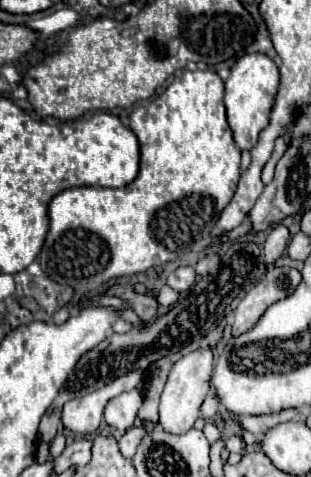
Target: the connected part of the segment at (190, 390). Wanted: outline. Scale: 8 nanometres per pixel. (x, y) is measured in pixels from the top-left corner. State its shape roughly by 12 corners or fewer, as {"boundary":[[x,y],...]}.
{"boundary":[[212,351],[174,363],[160,395],[160,427],[184,435],[200,417]]}

